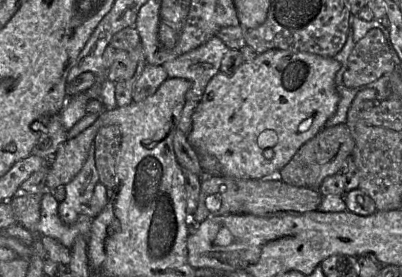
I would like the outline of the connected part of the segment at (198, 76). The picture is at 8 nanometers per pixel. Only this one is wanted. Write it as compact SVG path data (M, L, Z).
M214 36L162 66L168 77L183 78L191 82L185 99L198 105L207 84L219 72L221 61L229 50L221 39Z

